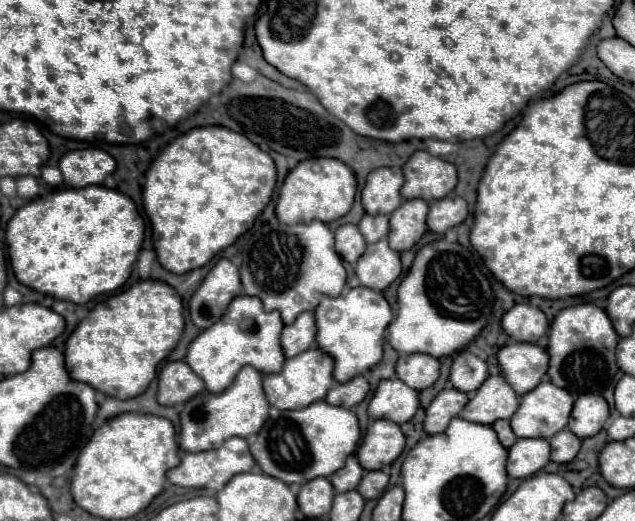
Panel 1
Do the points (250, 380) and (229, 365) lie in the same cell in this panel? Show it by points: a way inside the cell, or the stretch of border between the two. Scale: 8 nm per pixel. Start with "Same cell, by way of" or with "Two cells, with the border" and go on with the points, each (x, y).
Two cells, with the border (220, 393), (232, 385), (233, 379), (235, 379), (238, 372), (244, 366), (256, 367), (256, 370), (259, 370), (261, 375), (264, 376)

